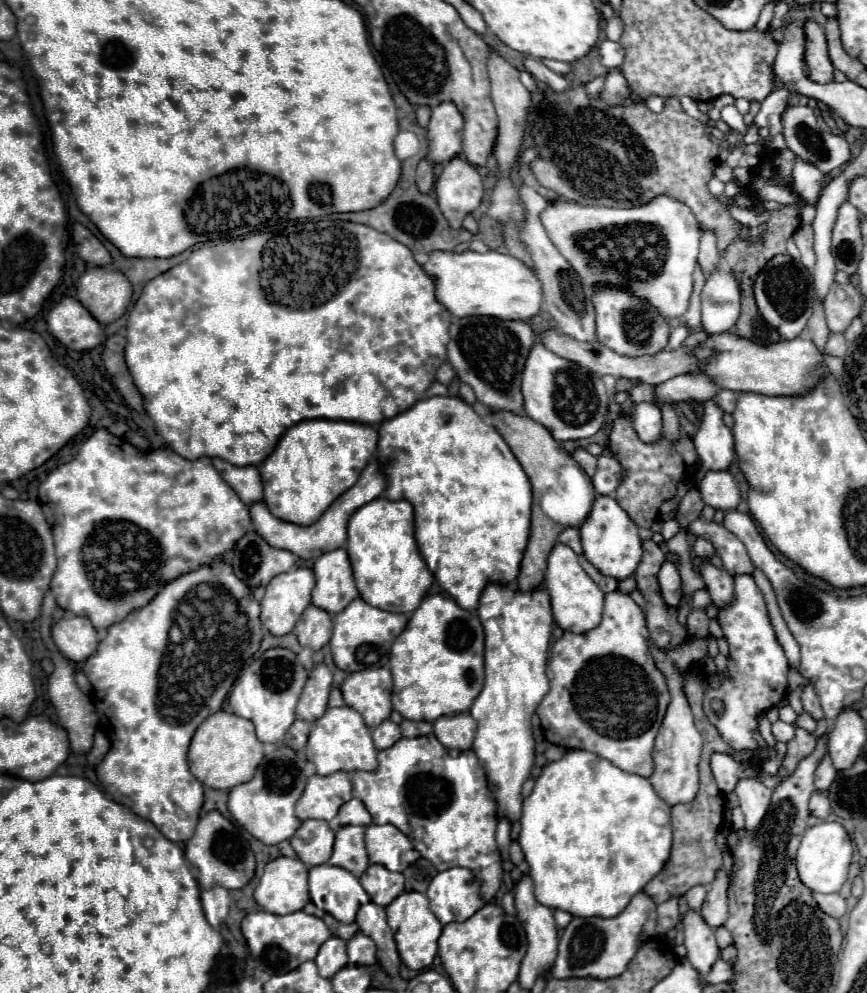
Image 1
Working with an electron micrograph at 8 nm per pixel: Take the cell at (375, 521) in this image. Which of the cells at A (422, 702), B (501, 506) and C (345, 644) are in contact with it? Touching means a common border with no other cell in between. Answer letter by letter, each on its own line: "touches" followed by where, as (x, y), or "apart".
A: touches (417, 606)
B: touches (414, 532)
C: touches (381, 608)

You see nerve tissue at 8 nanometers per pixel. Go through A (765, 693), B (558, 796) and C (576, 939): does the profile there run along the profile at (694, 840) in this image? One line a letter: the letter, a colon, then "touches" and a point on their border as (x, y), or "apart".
A: touches (713, 724)
B: touches (670, 850)
C: touches (650, 897)

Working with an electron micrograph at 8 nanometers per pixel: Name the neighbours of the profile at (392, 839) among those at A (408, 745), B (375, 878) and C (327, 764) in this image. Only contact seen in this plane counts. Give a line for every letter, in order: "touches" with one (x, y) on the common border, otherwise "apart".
A: touches (403, 833)
B: touches (386, 867)
C: apart

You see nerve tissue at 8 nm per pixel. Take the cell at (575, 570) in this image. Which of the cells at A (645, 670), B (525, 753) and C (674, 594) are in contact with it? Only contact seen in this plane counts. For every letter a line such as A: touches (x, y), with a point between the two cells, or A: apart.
A: touches (592, 627)
B: touches (550, 603)
C: apart

